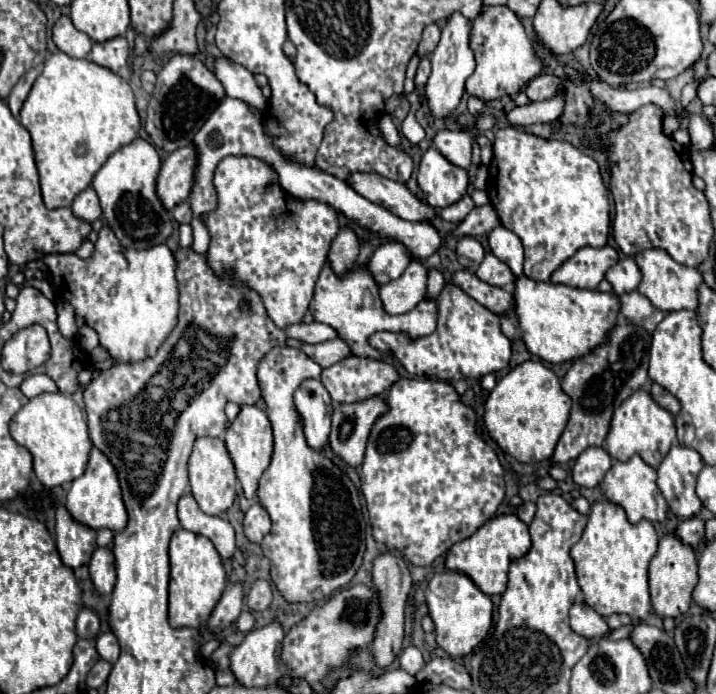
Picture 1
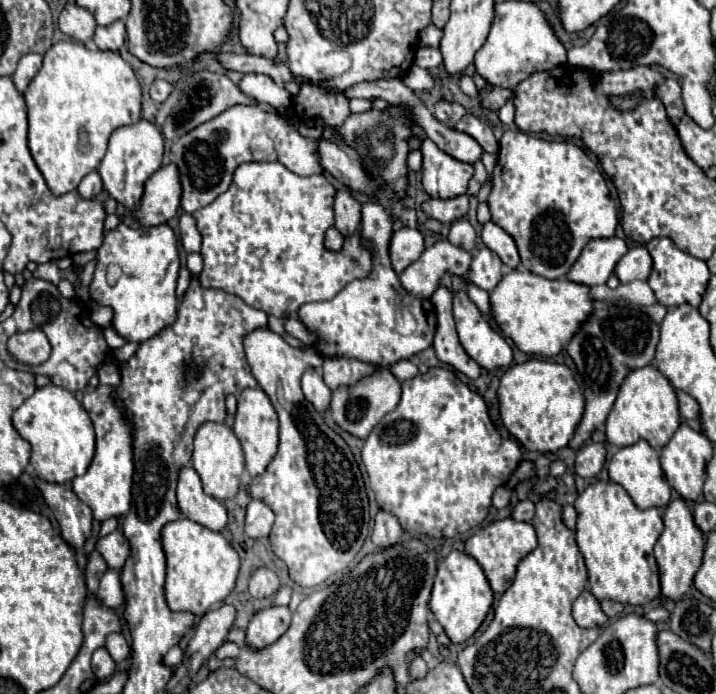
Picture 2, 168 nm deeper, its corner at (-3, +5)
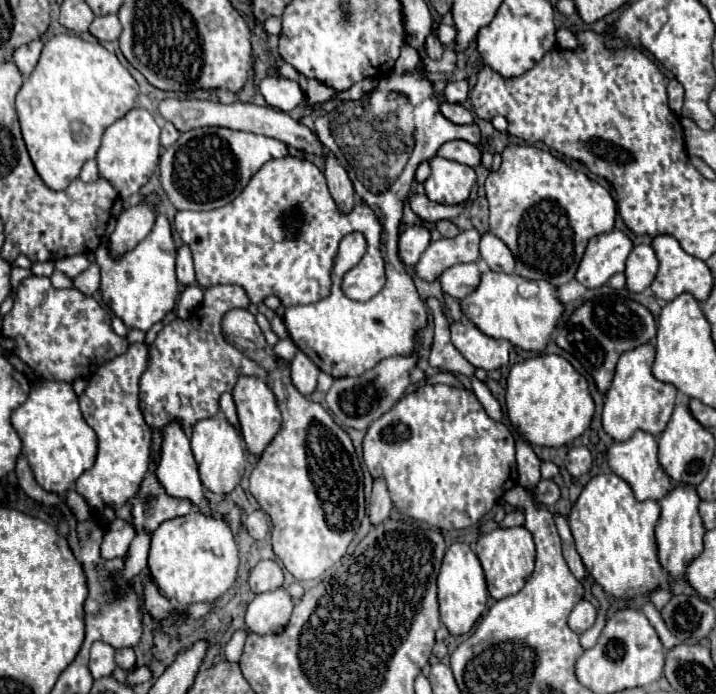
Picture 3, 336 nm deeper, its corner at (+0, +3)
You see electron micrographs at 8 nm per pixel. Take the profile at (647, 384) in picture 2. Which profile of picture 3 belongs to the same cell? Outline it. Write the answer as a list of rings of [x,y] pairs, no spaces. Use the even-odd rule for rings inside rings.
[[[650,341],[632,351],[622,353],[616,363],[616,373],[610,389],[606,391],[602,411],[604,431],[614,441],[628,441],[628,437],[632,437],[636,429],[644,429],[646,433],[658,437],[664,431],[664,425],[668,423],[668,417],[672,415],[678,391],[674,385],[662,383],[652,375],[652,363],[654,363],[654,345]]]

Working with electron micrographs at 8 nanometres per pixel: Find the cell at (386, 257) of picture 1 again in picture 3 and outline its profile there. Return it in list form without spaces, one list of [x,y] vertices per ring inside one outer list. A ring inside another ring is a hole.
[[[412,225],[400,235],[398,241],[400,259],[406,265],[416,265],[428,245],[430,245],[430,231],[424,225]]]

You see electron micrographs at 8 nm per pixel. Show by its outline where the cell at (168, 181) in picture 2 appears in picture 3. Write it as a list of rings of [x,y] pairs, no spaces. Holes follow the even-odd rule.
[[[148,195],[148,203],[140,203],[120,213],[116,229],[108,239],[108,253],[112,257],[120,257],[126,251],[132,251],[152,231],[152,225],[156,221],[152,205],[156,201],[156,195]]]

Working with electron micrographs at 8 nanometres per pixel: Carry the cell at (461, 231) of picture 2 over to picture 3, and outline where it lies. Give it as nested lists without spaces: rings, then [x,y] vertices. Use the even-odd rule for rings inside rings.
[[[448,219],[436,221],[434,225],[436,225],[436,229],[440,231],[440,235],[442,235],[442,237],[454,237],[454,235],[458,233],[458,227],[456,227],[452,221],[448,221]]]

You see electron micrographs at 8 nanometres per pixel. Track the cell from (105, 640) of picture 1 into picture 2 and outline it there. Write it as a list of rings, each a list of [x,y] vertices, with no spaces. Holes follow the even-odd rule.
[[[111,633],[111,635],[107,635],[105,649],[115,659],[115,663],[123,663],[129,657],[129,643],[123,637],[123,633]]]

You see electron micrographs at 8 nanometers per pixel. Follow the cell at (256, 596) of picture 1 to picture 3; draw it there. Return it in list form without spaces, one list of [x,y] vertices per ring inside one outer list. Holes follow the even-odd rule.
[[[260,561],[252,571],[250,571],[250,587],[254,593],[266,593],[272,589],[282,587],[284,583],[284,573],[276,561]]]

